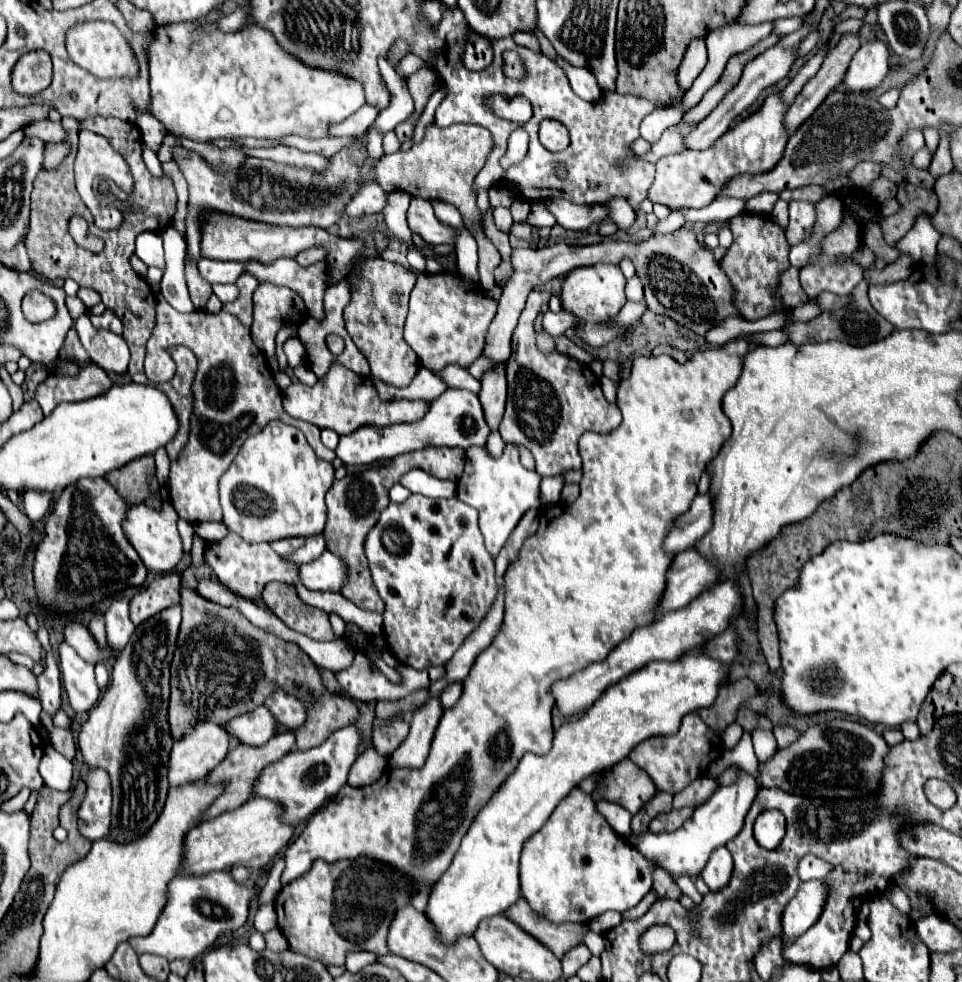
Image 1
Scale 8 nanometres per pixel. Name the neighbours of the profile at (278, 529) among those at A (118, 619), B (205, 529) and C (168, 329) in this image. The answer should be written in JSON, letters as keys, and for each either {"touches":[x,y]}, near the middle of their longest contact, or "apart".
{"A":"apart","B":{"touches":[225,525]},"C":{"touches":[258,432]}}

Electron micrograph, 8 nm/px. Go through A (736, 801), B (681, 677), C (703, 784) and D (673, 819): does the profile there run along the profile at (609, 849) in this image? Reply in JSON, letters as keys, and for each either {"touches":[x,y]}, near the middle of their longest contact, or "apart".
{"A":{"touches":[641,853]},"B":{"touches":[533,834]},"C":"apart","D":"apart"}

